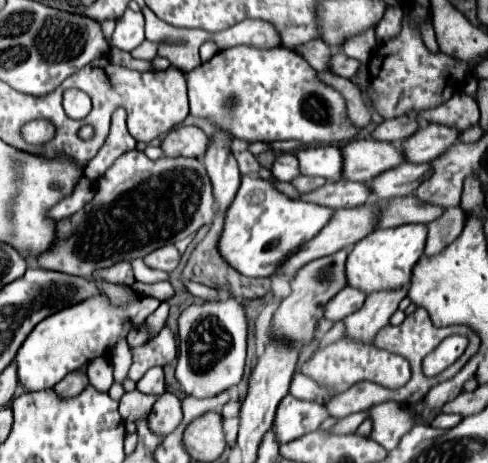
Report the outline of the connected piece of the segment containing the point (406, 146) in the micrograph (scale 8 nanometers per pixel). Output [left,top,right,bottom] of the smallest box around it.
[402,124,460,162]

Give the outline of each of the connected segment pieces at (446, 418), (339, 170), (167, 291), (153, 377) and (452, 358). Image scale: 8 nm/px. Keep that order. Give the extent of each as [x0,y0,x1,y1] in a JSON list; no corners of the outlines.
[[430,414,462,430],[298,146,344,182],[132,282,174,300],[136,366,164,396],[422,334,468,376]]

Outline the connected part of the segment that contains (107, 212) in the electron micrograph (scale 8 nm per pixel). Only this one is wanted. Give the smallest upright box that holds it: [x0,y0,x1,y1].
[30,150,214,278]

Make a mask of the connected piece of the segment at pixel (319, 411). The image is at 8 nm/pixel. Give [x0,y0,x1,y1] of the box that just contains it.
[274,394,330,444]

